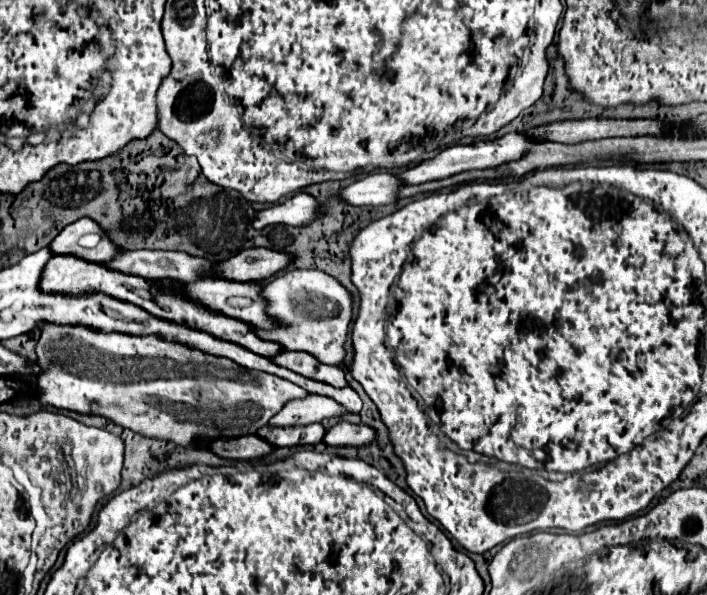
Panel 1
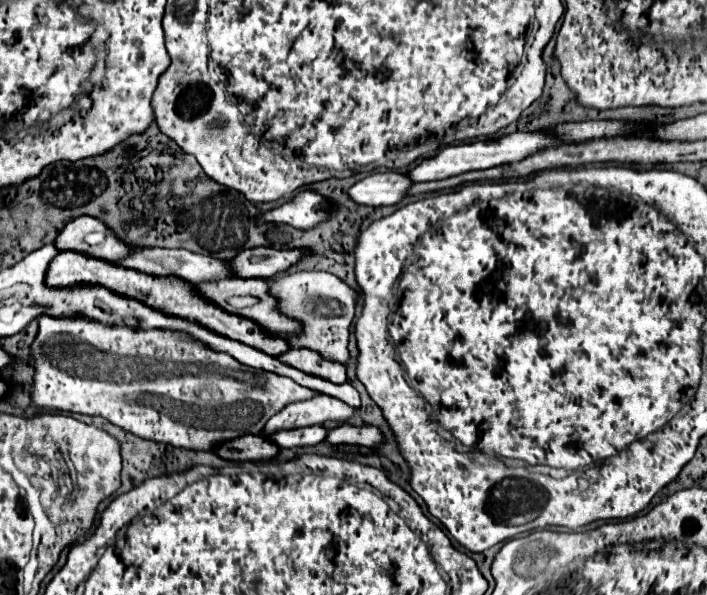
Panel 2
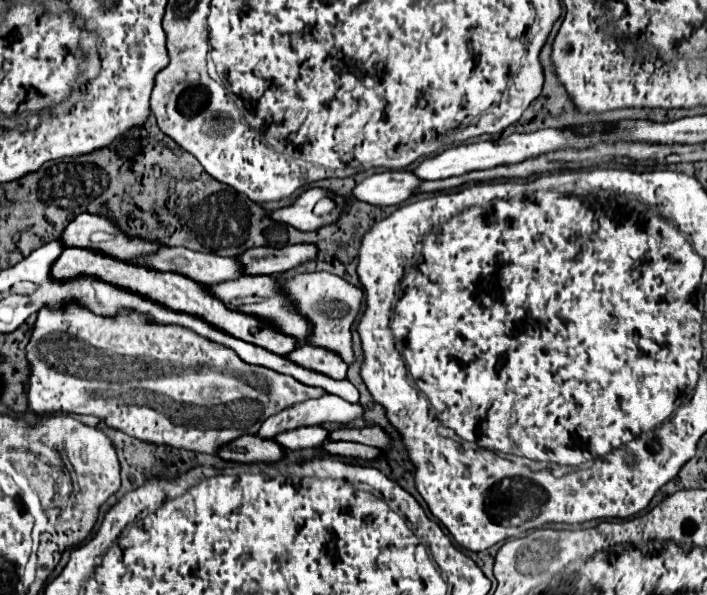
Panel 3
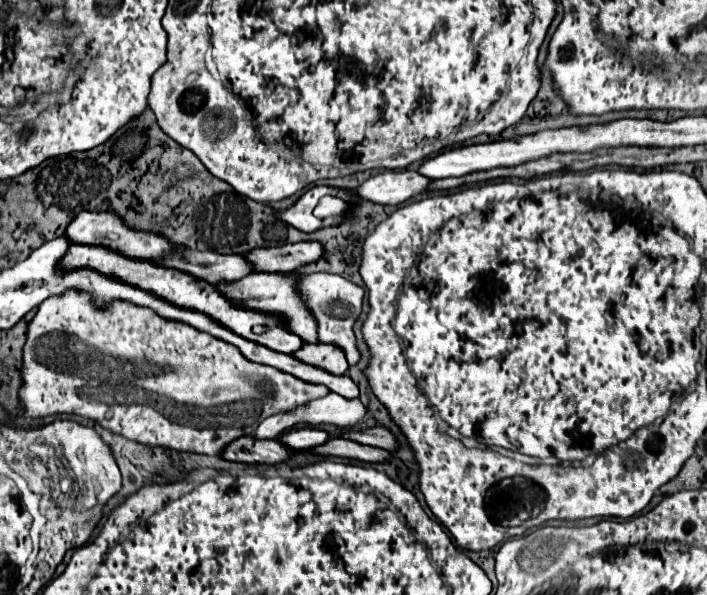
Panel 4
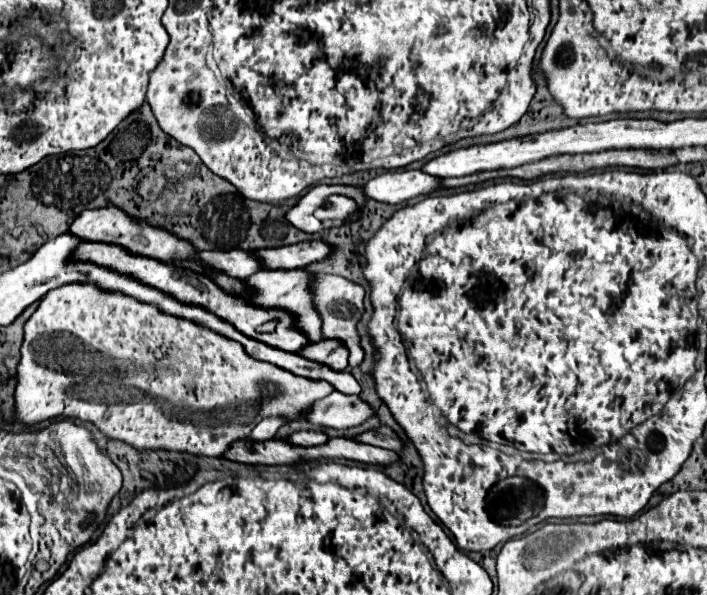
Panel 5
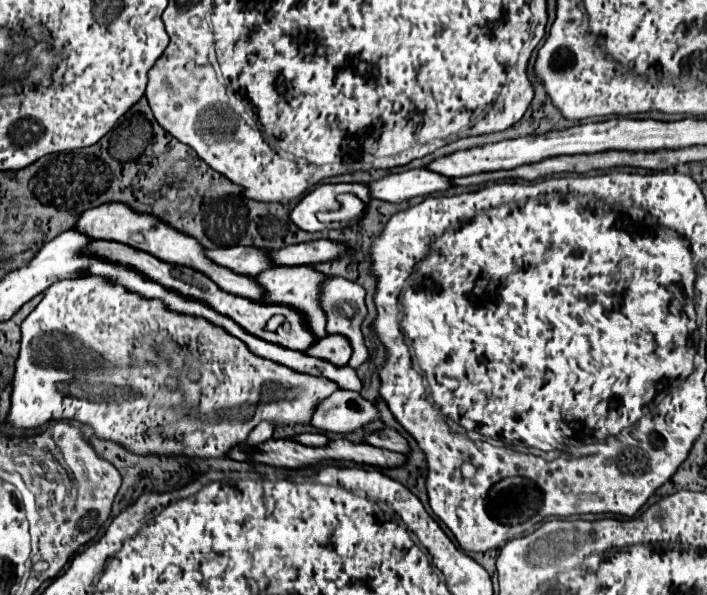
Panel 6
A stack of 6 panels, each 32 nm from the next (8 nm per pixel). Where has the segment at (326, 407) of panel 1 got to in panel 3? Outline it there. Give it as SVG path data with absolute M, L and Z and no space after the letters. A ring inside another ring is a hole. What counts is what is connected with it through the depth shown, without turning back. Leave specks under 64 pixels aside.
M326 394L316 400L296 404L296 408L286 408L276 416L270 416L258 430L260 438L274 438L280 432L294 430L300 426L320 426L324 422L336 422L346 426L356 418L364 416L362 404L346 402L340 396Z

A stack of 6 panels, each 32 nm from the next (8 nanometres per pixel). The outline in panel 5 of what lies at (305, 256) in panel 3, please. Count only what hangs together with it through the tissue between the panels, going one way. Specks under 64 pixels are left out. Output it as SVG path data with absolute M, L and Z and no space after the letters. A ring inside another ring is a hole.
M324 240L316 242L300 242L294 246L284 246L276 250L258 250L264 258L264 268L270 270L292 270L292 268L304 268L312 262L326 260L332 254L332 248Z

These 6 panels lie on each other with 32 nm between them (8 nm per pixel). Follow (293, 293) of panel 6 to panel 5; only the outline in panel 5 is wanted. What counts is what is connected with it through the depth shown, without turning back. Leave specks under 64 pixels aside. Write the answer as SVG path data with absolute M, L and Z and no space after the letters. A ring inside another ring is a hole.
M294 268L294 270L260 270L248 278L248 284L256 288L256 296L248 298L248 302L262 306L262 308L284 308L296 316L296 324L308 332L310 340L322 340L322 318L314 306L312 300L312 280L314 274L306 268Z

